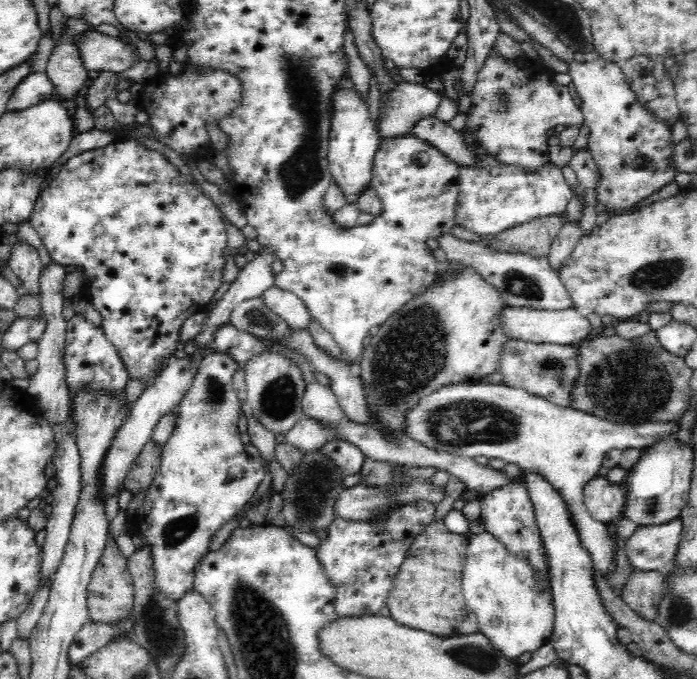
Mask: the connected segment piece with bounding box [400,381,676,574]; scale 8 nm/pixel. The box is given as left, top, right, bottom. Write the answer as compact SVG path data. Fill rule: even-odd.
M462 382L448 384L438 388L434 393L421 397L416 406L400 408L404 415L405 426L401 433L408 435L413 441L420 442L426 448L440 450L450 454L474 458L474 456L486 456L486 458L502 458L504 462L518 464L522 471L541 474L554 489L562 495L567 509L572 514L574 525L578 529L582 546L594 561L596 572L606 574L616 569L614 541L607 534L606 525L594 520L585 508L583 502L583 489L598 475L606 452L610 449L621 451L630 448L646 448L654 442L658 442L662 436L670 432L676 432L675 421L667 423L638 423L617 422L614 419L601 419L584 411L570 409L554 405L548 399L538 397L525 391L506 385L478 382Z

